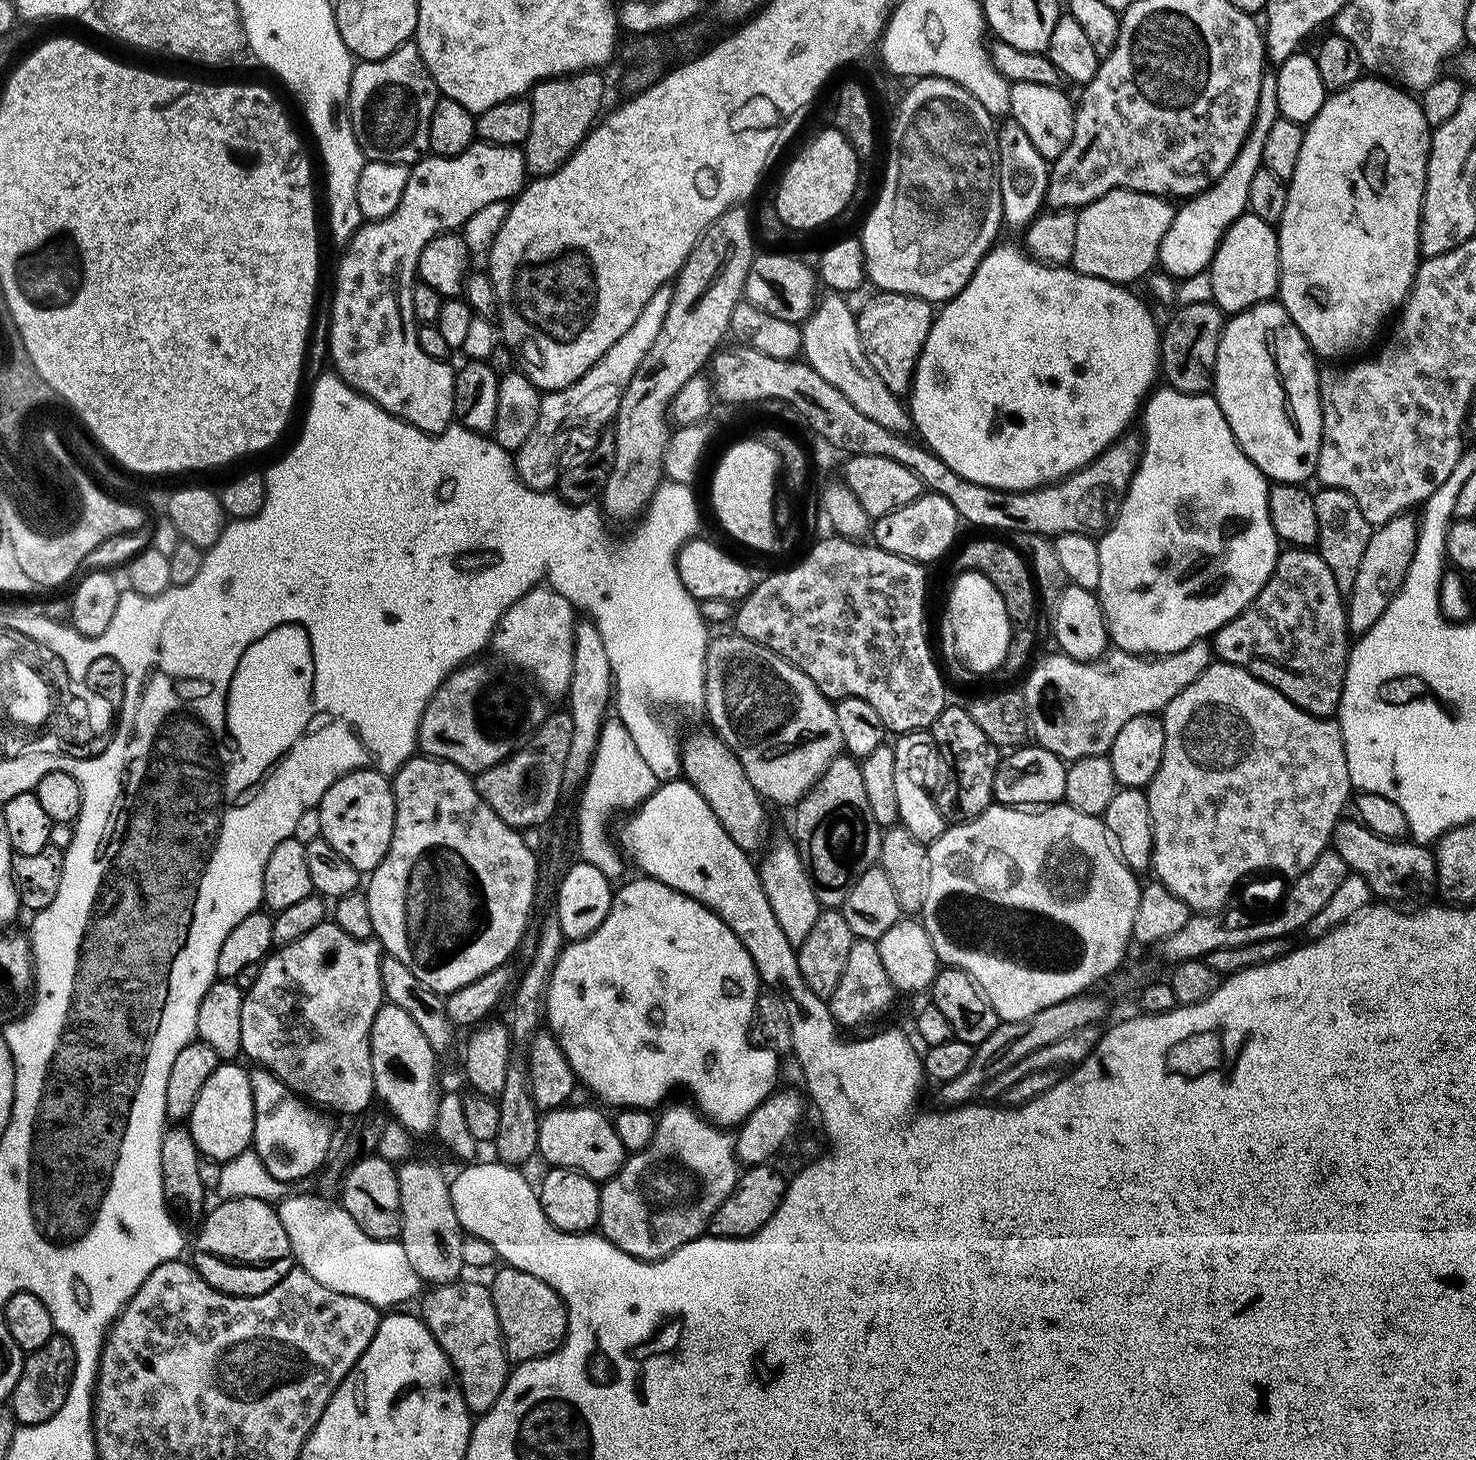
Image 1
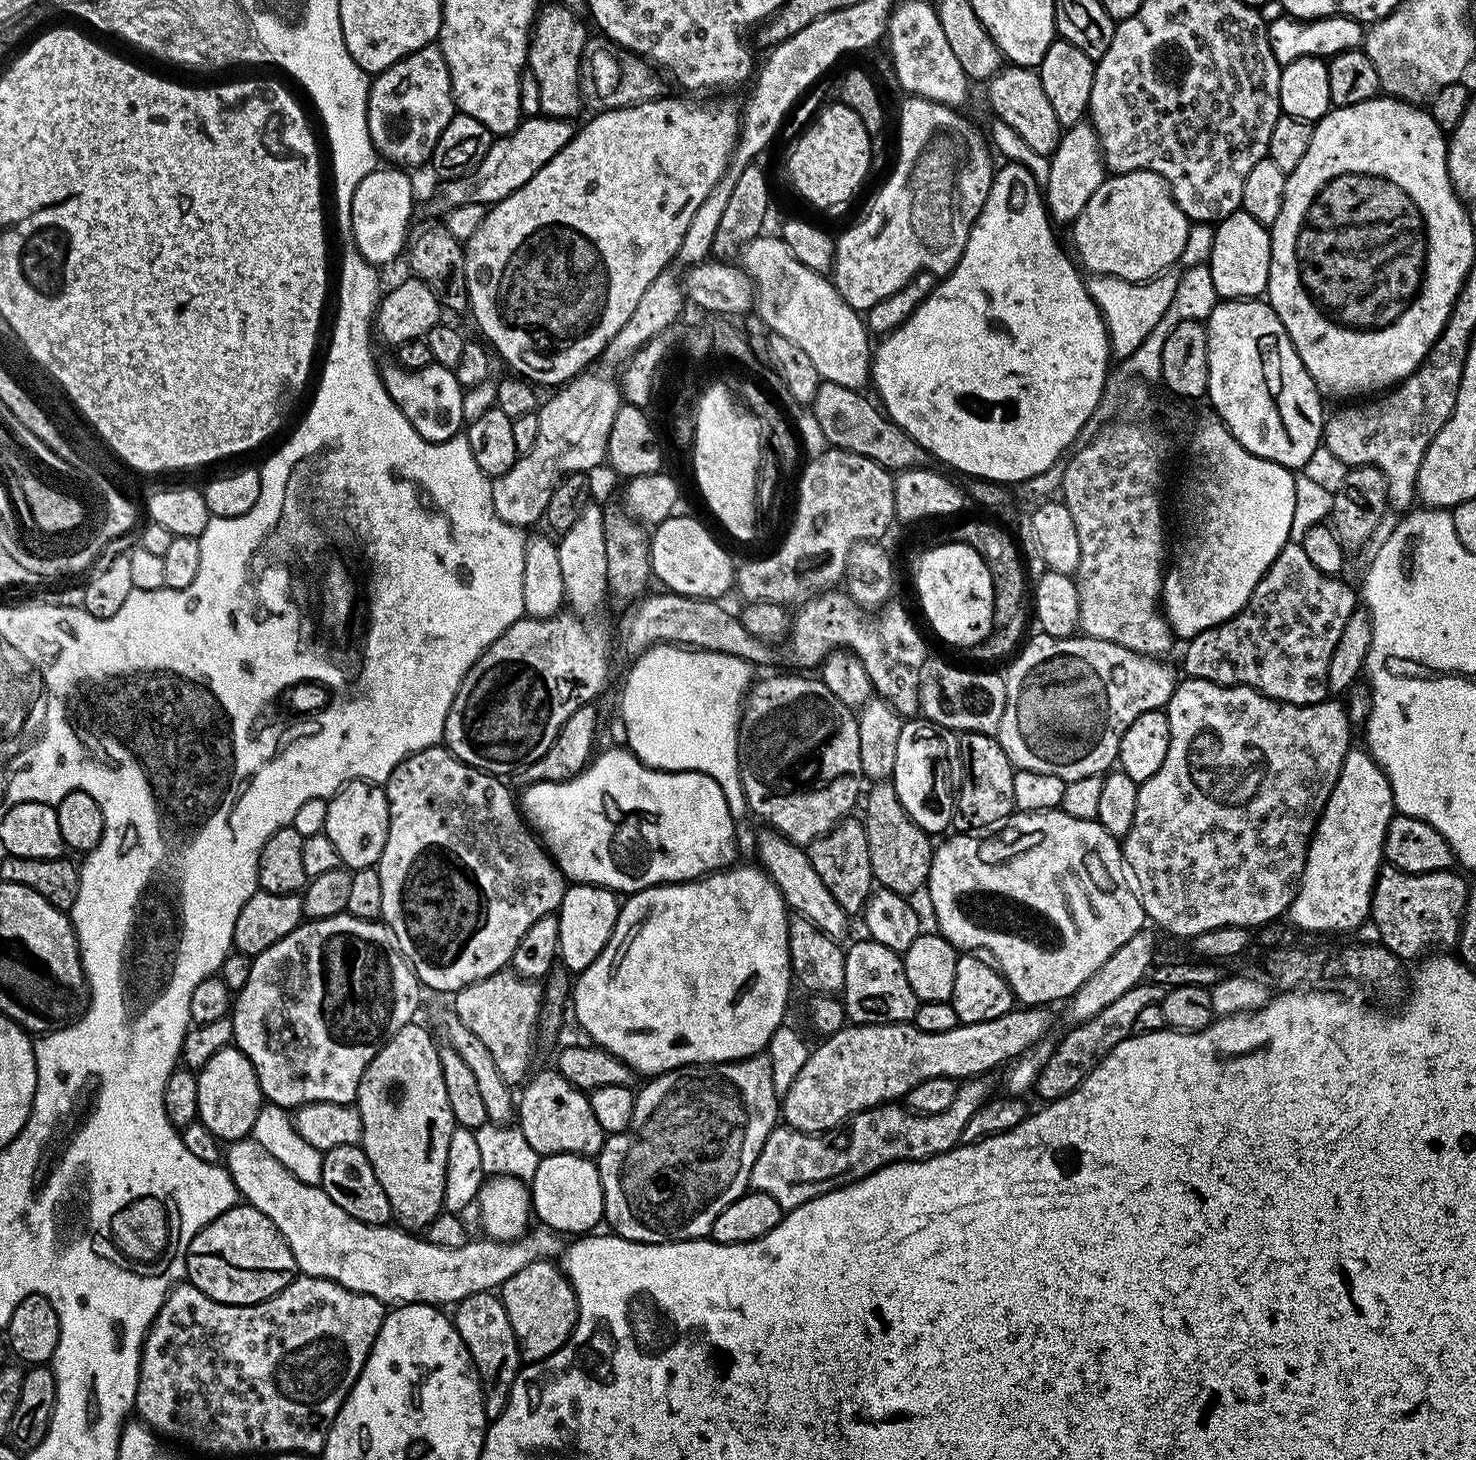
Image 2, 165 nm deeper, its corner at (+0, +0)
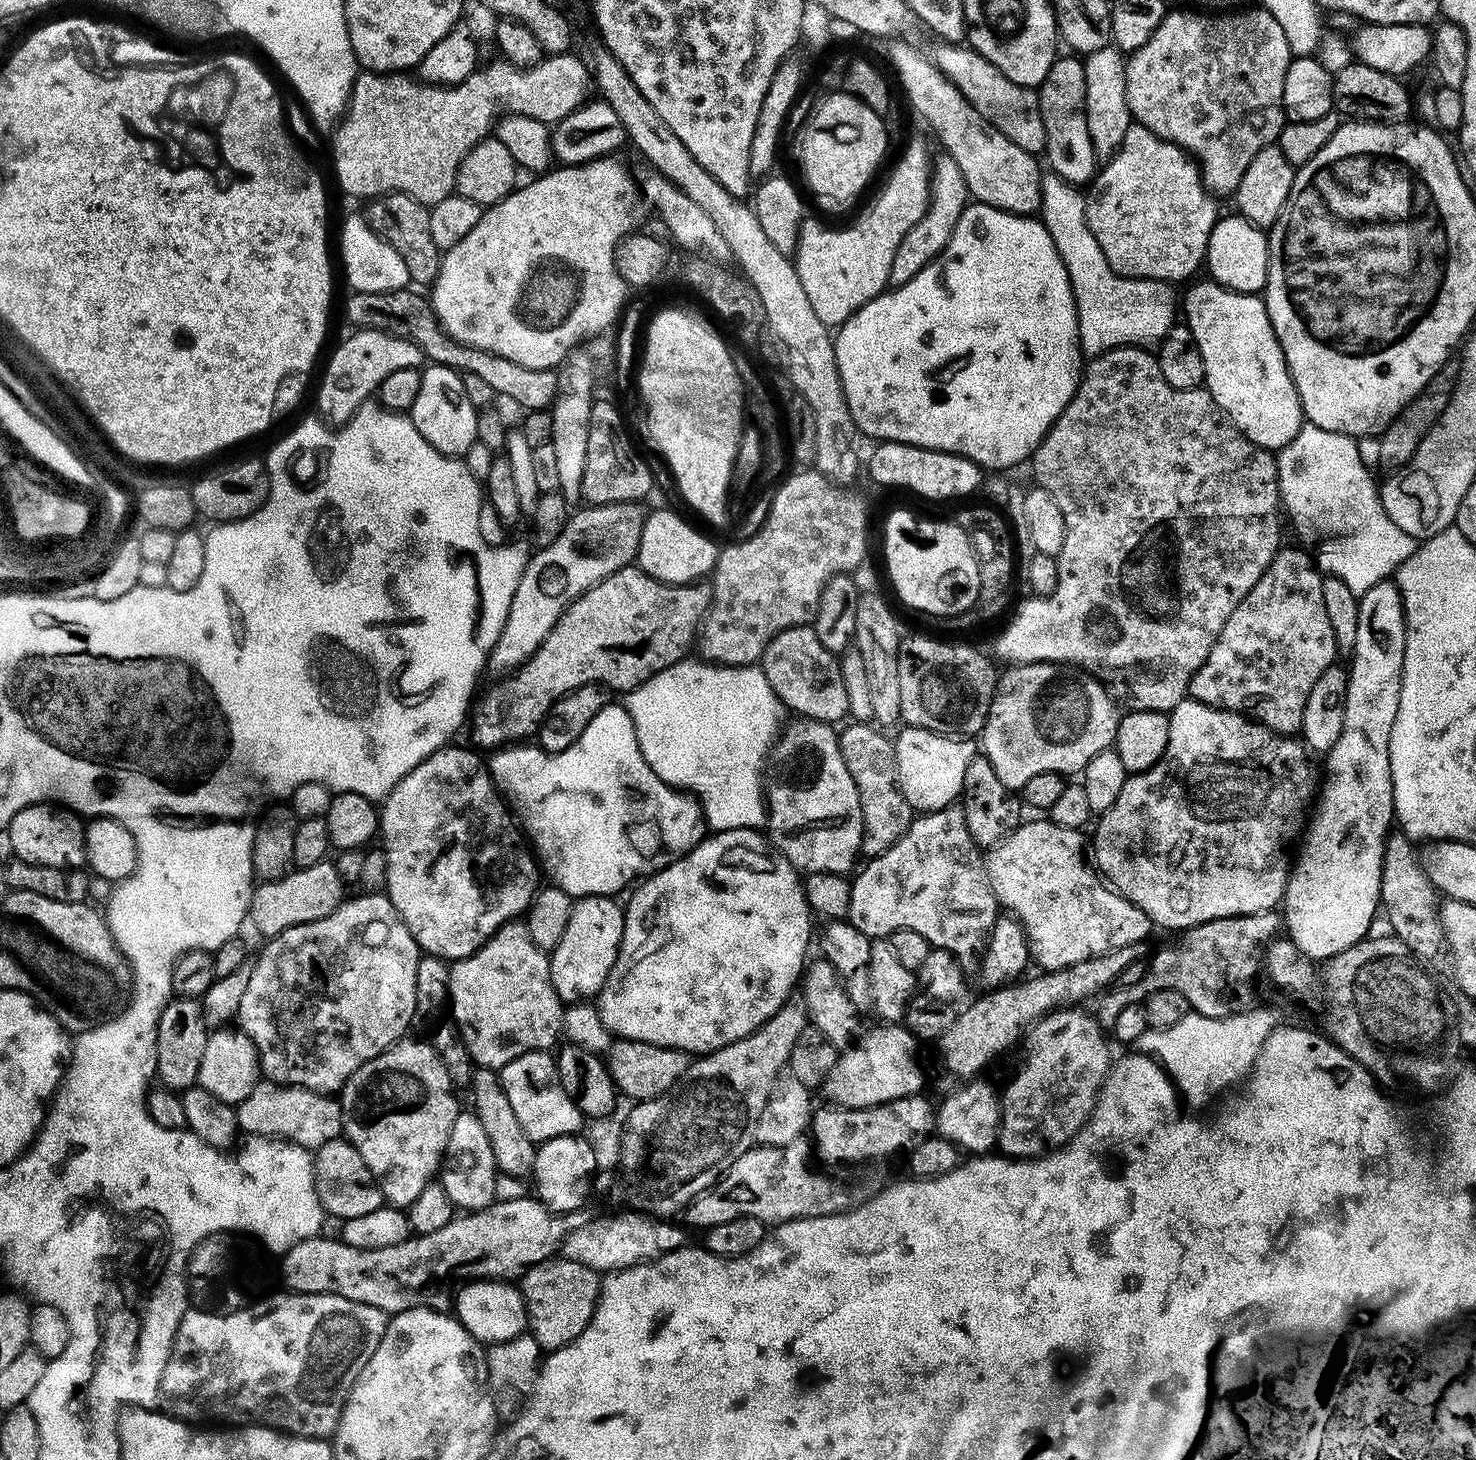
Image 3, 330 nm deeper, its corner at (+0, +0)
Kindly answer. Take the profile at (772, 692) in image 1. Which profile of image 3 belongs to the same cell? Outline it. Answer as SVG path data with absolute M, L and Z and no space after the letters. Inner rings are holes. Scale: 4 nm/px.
M803 718L793 719L793 724L783 729L779 733L771 753L771 763L776 763L776 773L771 773L770 783L766 788L766 832L770 837L772 845L796 867L801 874L811 874L814 872L830 872L840 875L847 875L855 869L855 862L860 858L864 843L864 815L862 814L861 798L858 795L858 788L854 783L854 778L850 775L849 767L846 766L845 758L842 756L840 748L840 738L837 729L830 724L823 724L821 720L806 720Z

